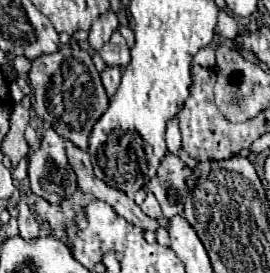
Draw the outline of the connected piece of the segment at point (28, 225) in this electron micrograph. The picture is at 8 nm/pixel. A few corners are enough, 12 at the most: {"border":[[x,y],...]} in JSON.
{"border":[[18,202],[18,226],[24,240],[40,232],[32,210]]}

